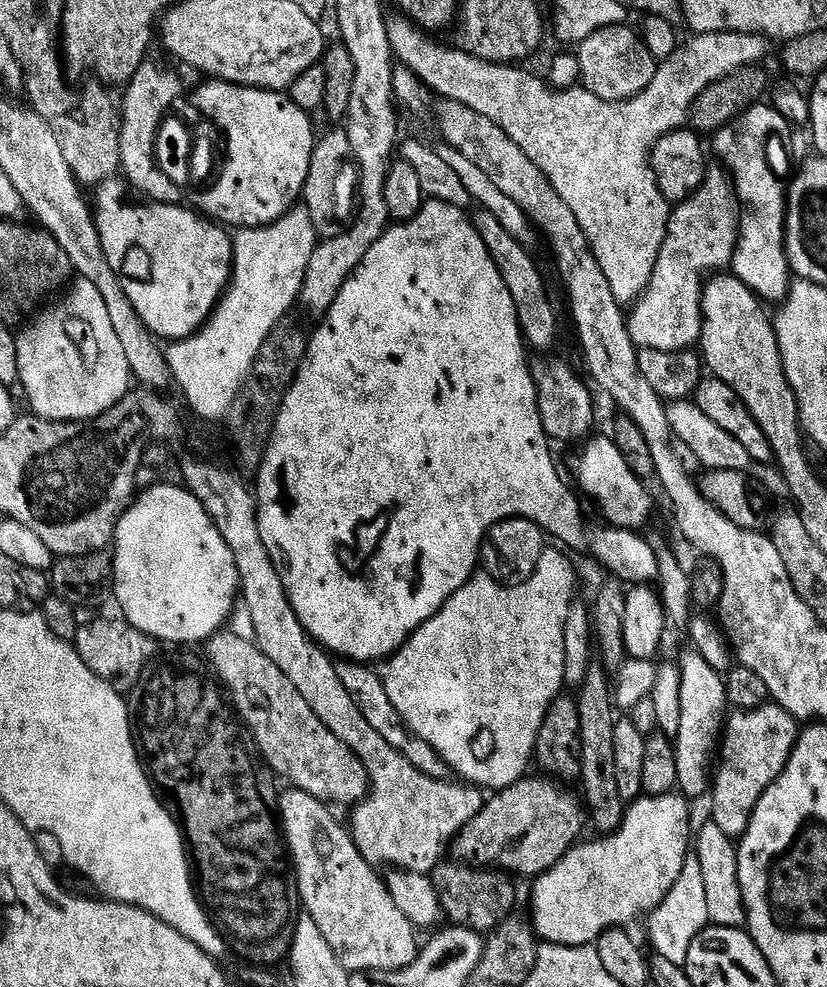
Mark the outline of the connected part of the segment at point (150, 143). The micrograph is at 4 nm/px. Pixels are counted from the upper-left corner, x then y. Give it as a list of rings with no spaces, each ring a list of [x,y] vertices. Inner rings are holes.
[[[145,62],[133,74],[123,92],[124,104],[122,100],[120,118],[120,166],[123,179],[127,180],[141,197],[149,201],[158,204],[180,204],[182,188],[175,185],[170,178],[166,178],[166,174],[159,169],[155,160],[156,135],[160,125],[169,115],[168,107],[180,96],[179,78],[160,64]]]

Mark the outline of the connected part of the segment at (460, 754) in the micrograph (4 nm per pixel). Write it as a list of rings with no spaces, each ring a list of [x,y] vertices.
[[[556,546],[545,547],[534,574],[521,584],[497,584],[496,579],[490,575],[473,575],[472,579],[466,582],[466,586],[462,586],[462,590],[455,592],[441,606],[438,614],[434,614],[434,618],[426,621],[393,656],[383,661],[379,669],[380,677],[384,679],[386,686],[386,694],[390,694],[390,702],[394,702],[394,710],[398,710],[404,727],[410,729],[418,738],[422,738],[422,742],[430,742],[430,746],[434,746],[437,754],[448,763],[449,769],[455,775],[456,772],[460,775],[457,777],[463,778],[469,785],[479,786],[484,790],[499,790],[510,786],[529,771],[528,763],[531,765],[534,760],[538,726],[542,726],[542,718],[546,718],[546,710],[550,702],[554,702],[554,698],[561,695],[565,687],[564,627],[572,601],[577,595],[576,572],[572,569],[571,562],[563,556],[565,553],[559,547],[556,547],[557,549],[552,547]]]

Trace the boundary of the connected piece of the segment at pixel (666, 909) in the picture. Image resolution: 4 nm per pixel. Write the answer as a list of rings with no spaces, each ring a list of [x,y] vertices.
[[[689,854],[686,862],[682,862],[682,874],[678,874],[678,882],[670,886],[670,894],[662,898],[662,902],[647,917],[648,938],[652,942],[652,952],[674,962],[674,966],[683,968],[686,954],[690,954],[690,942],[698,938],[698,934],[709,927],[706,914],[706,885],[702,875],[702,862],[698,862],[695,854]]]

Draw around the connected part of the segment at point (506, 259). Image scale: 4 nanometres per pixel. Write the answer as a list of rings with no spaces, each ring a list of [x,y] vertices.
[[[473,211],[470,219],[478,234],[482,234],[482,242],[486,242],[486,250],[490,252],[494,266],[498,266],[498,274],[502,274],[502,282],[506,282],[506,290],[510,290],[514,298],[514,306],[518,310],[520,319],[520,331],[523,332],[525,341],[533,349],[536,347],[538,351],[544,352],[540,354],[551,353],[548,351],[556,344],[556,335],[560,332],[560,320],[556,317],[555,308],[548,301],[548,288],[544,285],[544,278],[539,268],[528,254],[529,249],[512,238],[489,212]]]

